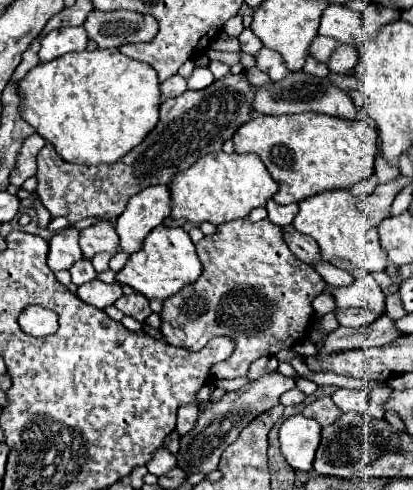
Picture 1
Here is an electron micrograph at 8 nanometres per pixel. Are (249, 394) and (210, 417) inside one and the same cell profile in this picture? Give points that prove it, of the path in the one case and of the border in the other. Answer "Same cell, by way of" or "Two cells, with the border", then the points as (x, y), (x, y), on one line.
Same cell, by way of (229, 404)

